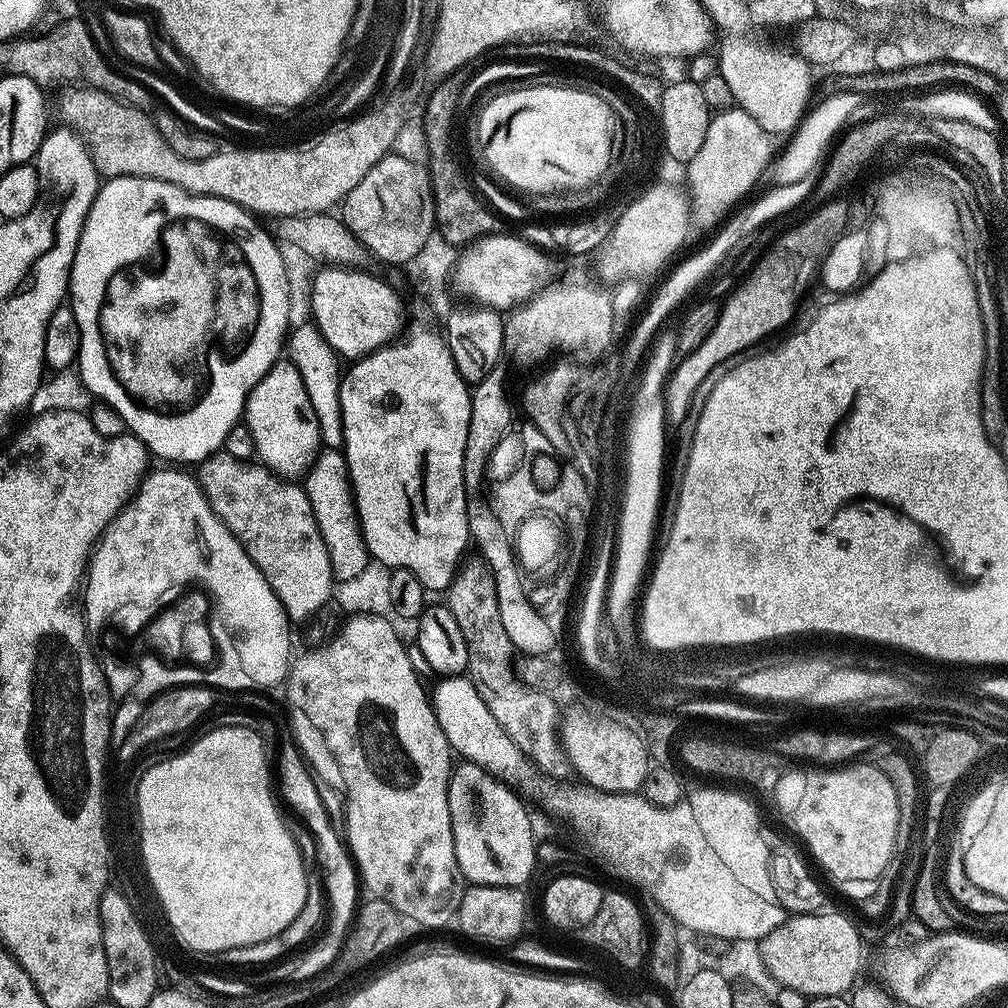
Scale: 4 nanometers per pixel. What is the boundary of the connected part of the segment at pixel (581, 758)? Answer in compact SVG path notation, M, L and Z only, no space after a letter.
M569 723L566 728L566 747L573 769L578 776L580 772L584 779L581 781L586 782L587 787L617 794L636 794L643 789L644 780L650 771L646 749L620 724L610 723L606 732L594 733Z

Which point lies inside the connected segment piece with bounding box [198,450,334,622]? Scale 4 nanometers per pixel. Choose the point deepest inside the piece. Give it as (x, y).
(270, 515)

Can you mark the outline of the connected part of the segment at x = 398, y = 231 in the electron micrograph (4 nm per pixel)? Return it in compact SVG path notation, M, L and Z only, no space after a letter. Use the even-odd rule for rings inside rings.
M389 154L383 156L375 166L350 190L350 194L342 201L342 219L345 226L361 241L364 247L374 257L385 260L388 264L404 264L416 259L419 251L430 243L434 236L436 215L432 201L432 181L427 167L415 164L404 156Z

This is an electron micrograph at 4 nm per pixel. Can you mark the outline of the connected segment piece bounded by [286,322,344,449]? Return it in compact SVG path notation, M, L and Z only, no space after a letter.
M312 322L289 331L286 337L286 356L298 370L298 374L302 374L302 386L306 386L310 406L314 406L314 418L318 418L318 430L323 447L343 449L344 423L340 413L341 357L336 355L330 342L322 338L322 334Z

